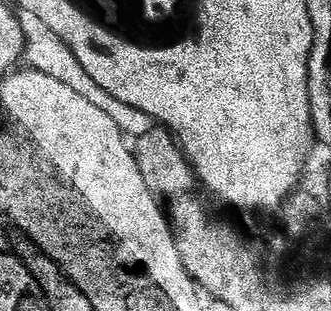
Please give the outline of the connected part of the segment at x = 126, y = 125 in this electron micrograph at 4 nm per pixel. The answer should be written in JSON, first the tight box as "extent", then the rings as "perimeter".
{"extent":[26,21,158,141],"perimeter":[[[36,21],[31,25],[33,27],[29,26],[26,31],[26,63],[31,70],[46,73],[46,77],[55,77],[57,81],[65,83],[69,89],[82,93],[82,97],[86,97],[86,101],[91,101],[93,105],[98,105],[98,109],[103,109],[107,115],[114,117],[118,129],[122,129],[122,133],[129,140],[135,141],[145,136],[158,125],[156,119],[150,117],[150,113],[142,113],[142,109],[134,109],[134,105],[126,105],[126,101],[118,101],[118,97],[106,93],[106,89],[102,89],[102,85],[98,85],[98,81],[94,81],[94,77],[90,77],[90,73],[86,73],[82,61],[78,61],[78,57],[74,57],[74,53],[68,48],[65,39],[58,38],[42,22]]]}

